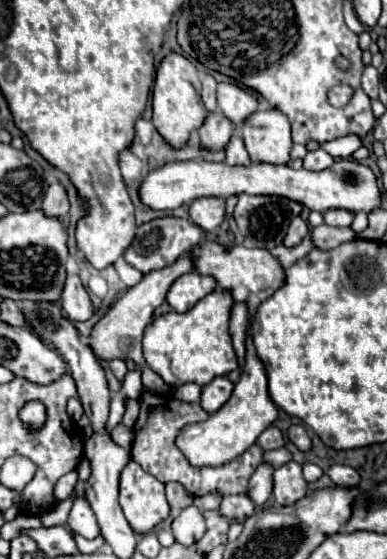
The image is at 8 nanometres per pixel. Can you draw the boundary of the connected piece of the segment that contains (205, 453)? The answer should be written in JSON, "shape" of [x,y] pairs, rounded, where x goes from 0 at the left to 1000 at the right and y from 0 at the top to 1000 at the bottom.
{"shape":[[[646,583],[636,587],[636,644],[625,658],[625,676],[615,680],[599,712],[532,755],[512,758],[486,758],[455,784],[460,801],[475,809],[486,826],[496,834],[574,834],[625,809],[636,809],[661,784],[693,766],[708,751],[718,748],[718,726],[703,719],[693,705],[693,676],[687,676],[687,658],[677,644],[667,640],[656,615],[651,615],[651,594]]]}

